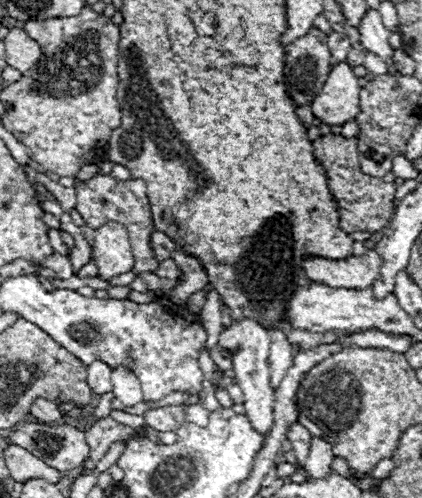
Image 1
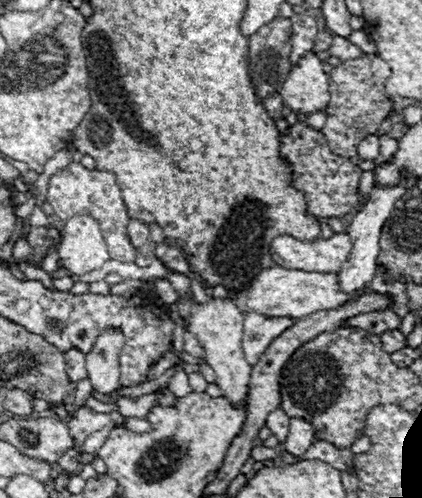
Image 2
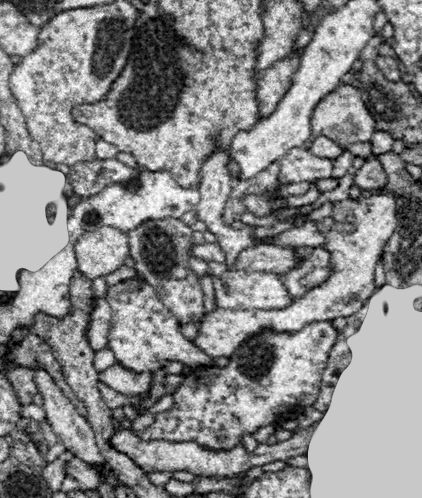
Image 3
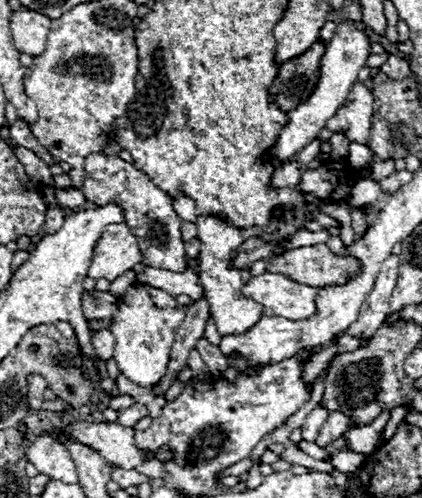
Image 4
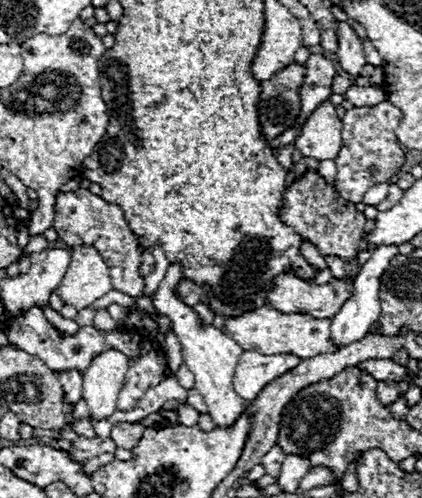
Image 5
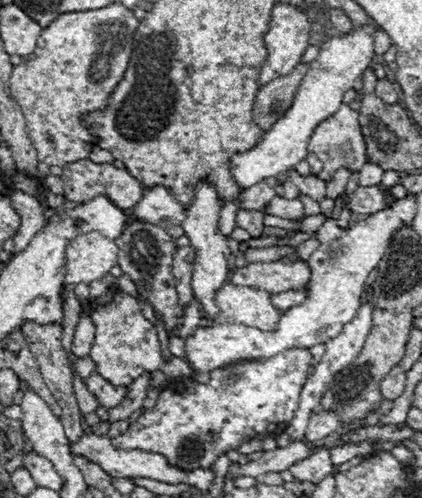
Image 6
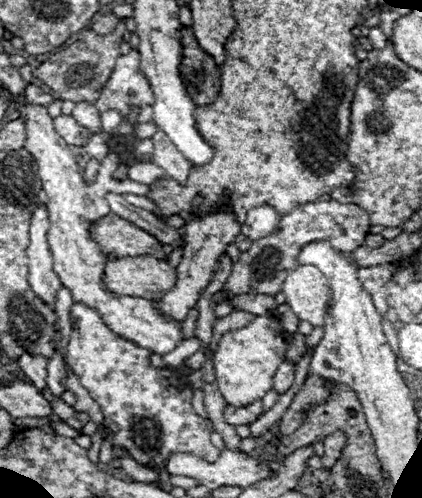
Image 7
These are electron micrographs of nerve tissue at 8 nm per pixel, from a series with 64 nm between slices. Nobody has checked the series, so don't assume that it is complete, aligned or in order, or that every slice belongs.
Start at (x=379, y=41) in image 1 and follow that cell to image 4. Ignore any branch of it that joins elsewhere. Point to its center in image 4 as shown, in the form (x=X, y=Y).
(x=372, y=2)

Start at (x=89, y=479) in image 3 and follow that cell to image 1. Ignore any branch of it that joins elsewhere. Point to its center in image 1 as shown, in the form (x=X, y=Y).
(x=21, y=464)

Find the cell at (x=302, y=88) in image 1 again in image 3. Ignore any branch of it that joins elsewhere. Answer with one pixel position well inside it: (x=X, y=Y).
(x=276, y=82)

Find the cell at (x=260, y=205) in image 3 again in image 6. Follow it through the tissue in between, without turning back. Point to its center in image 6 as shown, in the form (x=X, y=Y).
(x=252, y=221)

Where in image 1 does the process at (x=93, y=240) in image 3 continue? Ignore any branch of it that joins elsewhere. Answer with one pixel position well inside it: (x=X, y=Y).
(x=112, y=248)

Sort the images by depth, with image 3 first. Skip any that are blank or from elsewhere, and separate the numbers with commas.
3, 6, 7, 4, 5, 2, 1

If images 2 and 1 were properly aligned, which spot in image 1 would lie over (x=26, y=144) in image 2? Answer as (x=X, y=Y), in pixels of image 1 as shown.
(x=57, y=150)

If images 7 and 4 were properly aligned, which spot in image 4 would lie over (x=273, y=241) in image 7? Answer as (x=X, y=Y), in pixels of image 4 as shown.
(x=161, y=214)

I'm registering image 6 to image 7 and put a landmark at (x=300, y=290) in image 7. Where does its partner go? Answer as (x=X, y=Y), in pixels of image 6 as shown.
(x=101, y=258)

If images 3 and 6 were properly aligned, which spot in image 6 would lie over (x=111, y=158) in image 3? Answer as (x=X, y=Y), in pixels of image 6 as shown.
(x=104, y=163)

